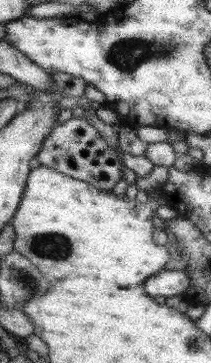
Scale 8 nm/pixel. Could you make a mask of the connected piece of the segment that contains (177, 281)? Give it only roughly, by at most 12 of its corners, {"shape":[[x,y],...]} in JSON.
{"shape":[[183,269],[157,271],[142,284],[146,295],[163,300],[183,296]]}

